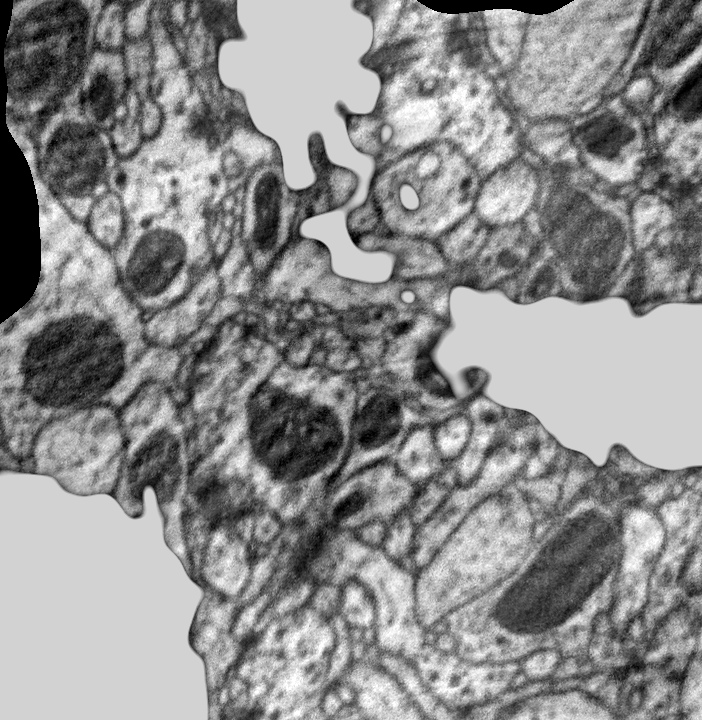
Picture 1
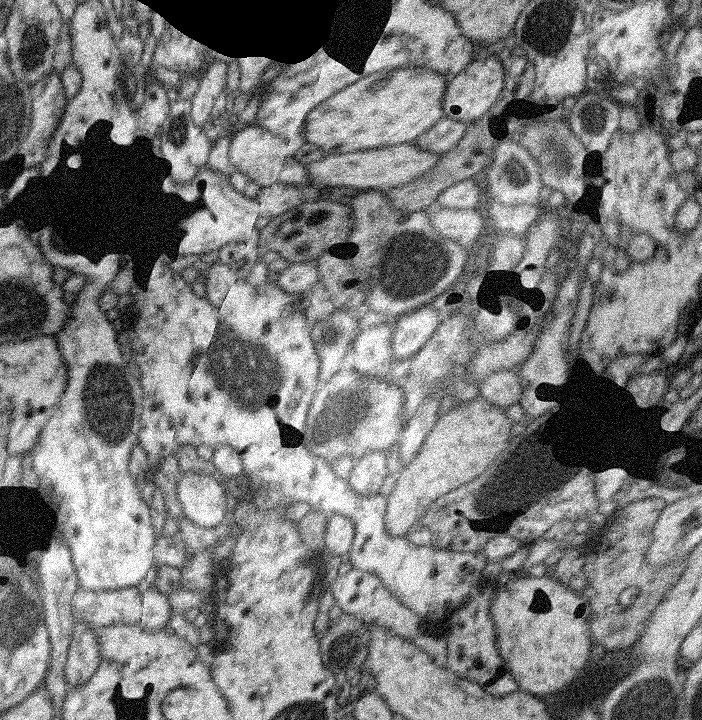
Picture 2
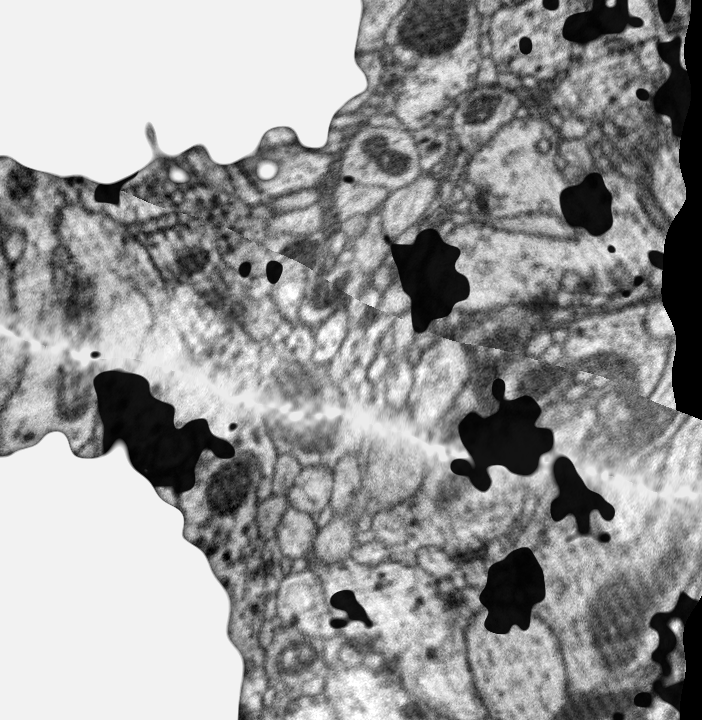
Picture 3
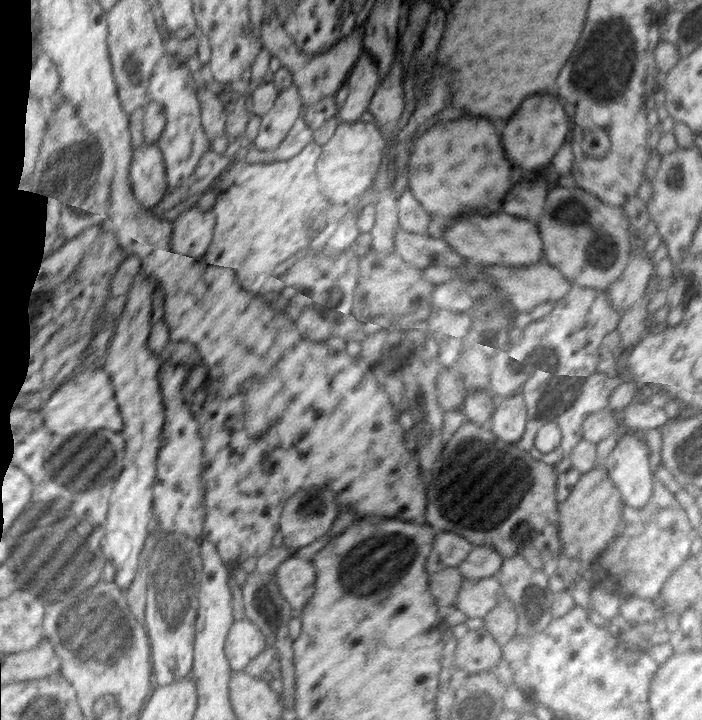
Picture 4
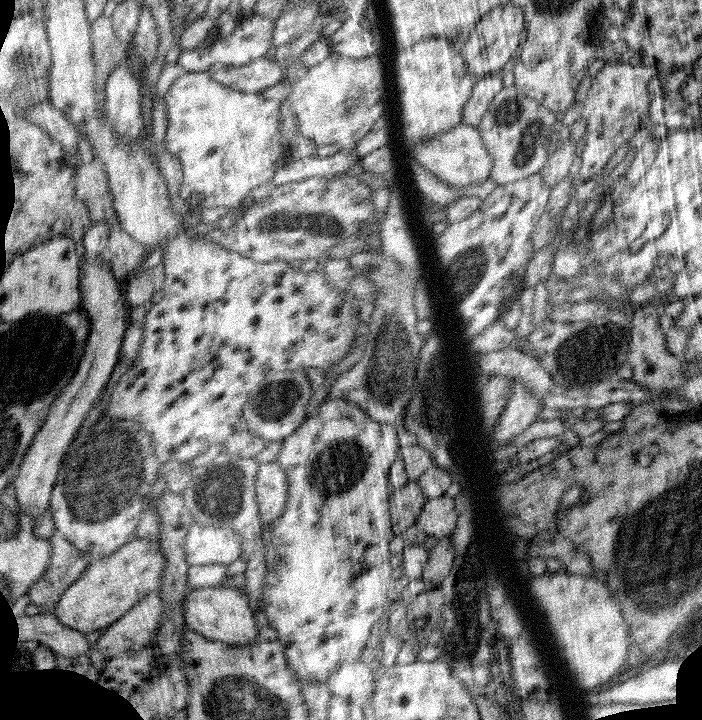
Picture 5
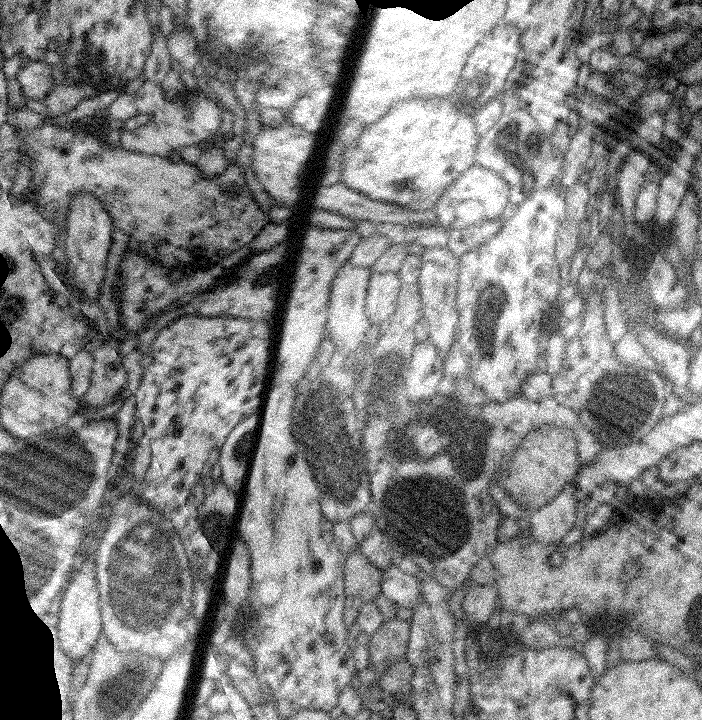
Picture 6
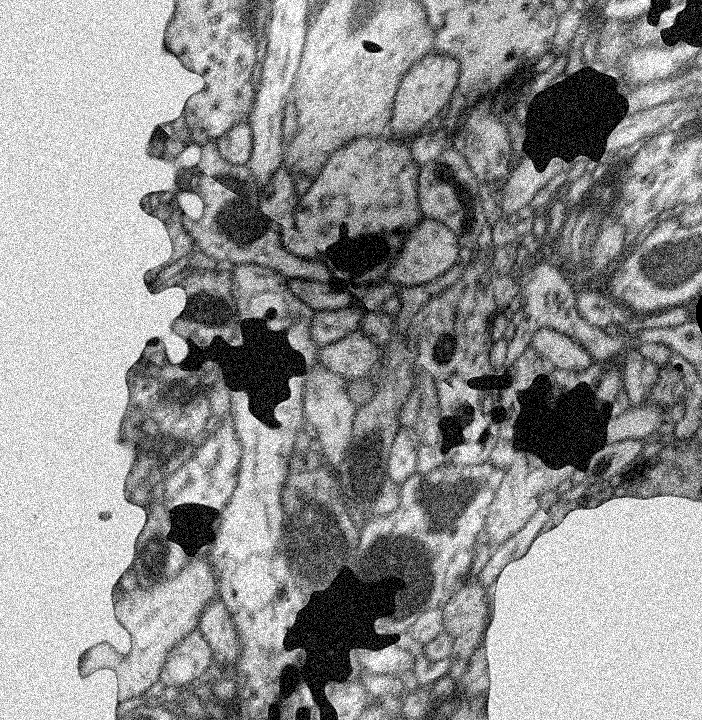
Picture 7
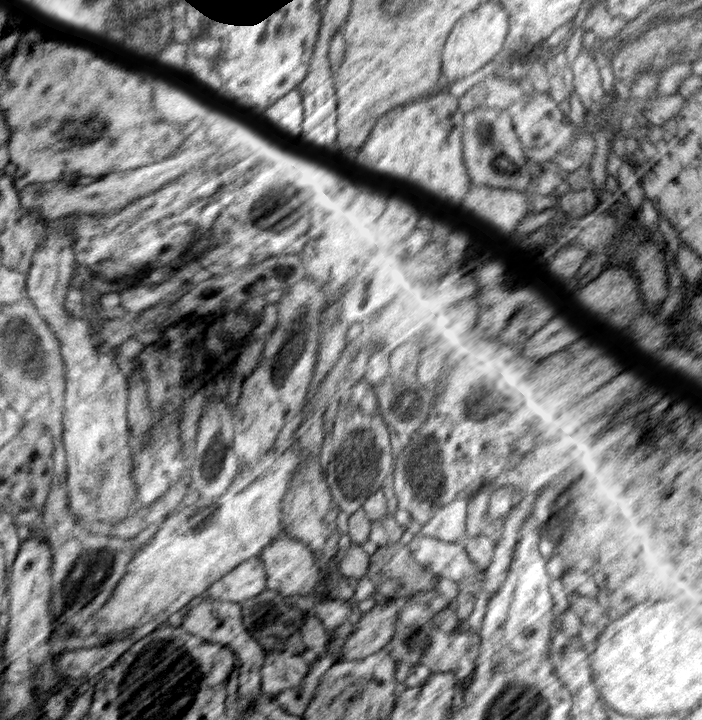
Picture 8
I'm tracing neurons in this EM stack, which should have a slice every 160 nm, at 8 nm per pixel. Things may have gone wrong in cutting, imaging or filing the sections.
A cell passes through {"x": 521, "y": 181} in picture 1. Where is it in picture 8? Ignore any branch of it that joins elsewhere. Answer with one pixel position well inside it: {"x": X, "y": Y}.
{"x": 478, "y": 37}

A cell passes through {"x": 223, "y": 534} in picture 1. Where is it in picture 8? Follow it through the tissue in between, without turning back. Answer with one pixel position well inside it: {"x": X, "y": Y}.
{"x": 289, "y": 566}

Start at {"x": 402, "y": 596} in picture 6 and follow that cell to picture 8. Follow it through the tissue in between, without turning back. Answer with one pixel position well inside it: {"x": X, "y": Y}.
{"x": 452, "y": 561}

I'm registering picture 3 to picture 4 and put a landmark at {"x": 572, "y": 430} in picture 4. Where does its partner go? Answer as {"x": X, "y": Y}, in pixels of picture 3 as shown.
{"x": 394, "y": 338}

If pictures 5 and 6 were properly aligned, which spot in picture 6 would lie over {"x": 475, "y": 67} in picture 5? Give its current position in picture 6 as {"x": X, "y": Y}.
{"x": 464, "y": 111}

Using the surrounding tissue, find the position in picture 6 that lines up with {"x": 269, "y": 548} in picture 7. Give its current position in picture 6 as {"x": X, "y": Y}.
{"x": 296, "y": 485}

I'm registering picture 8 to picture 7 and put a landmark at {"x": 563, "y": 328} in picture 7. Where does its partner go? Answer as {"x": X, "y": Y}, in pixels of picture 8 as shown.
{"x": 653, "y": 296}

